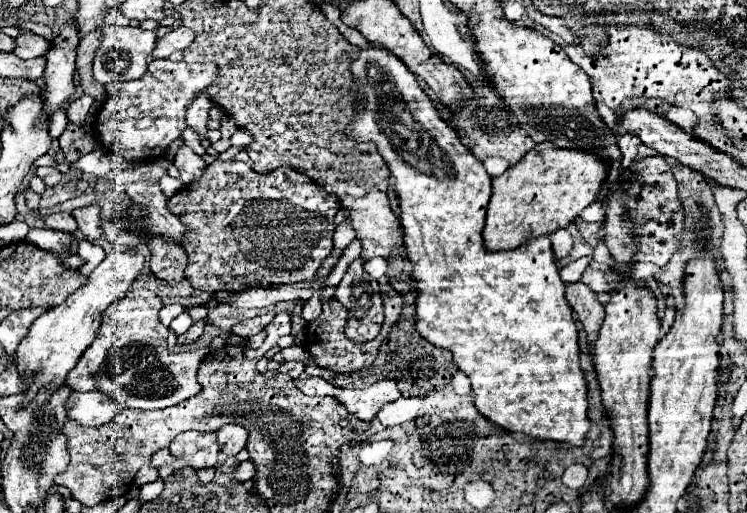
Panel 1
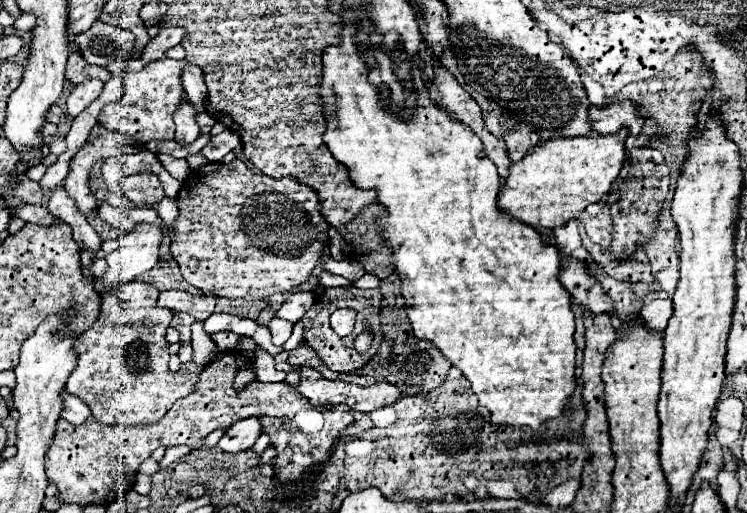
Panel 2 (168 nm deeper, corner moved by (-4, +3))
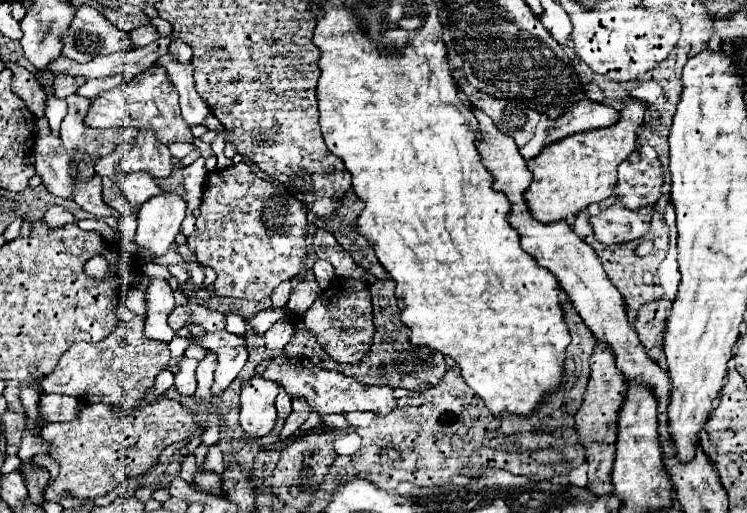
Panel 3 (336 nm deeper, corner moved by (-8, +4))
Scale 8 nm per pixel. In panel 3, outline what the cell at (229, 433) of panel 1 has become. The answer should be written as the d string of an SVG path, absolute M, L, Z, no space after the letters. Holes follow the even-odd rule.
M252 376L242 382L240 390L240 426L252 436L266 436L276 424L276 396L280 384Z

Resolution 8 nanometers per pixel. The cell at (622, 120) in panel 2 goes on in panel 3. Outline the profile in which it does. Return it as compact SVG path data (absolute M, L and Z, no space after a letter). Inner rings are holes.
M582 100L580 104L574 104L572 108L568 108L568 112L564 112L564 116L560 116L560 120L554 120L548 128L548 136L546 136L546 144L552 144L560 138L578 134L578 132L588 132L588 130L596 130L596 128L606 128L616 124L618 120L618 110L612 106L604 106L592 100Z

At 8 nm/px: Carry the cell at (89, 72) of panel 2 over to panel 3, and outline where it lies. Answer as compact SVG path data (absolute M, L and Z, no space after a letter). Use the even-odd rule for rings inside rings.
M56 76L54 78L54 96L66 98L78 90L78 86L84 82L84 78L68 78L68 76Z

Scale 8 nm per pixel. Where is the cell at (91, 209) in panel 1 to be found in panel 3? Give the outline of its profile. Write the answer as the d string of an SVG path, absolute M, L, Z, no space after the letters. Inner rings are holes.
M72 94L66 98L66 104L68 104L68 114L66 118L62 120L62 126L60 126L60 138L66 146L66 150L70 152L70 158L78 164L78 180L88 180L92 178L96 172L94 172L94 160L100 158L100 156L106 156L110 152L116 150L118 144L122 142L134 142L136 138L136 128L114 128L114 130L94 130L94 128L88 128L84 126L84 116L90 108L90 100L88 98L82 98L78 94Z

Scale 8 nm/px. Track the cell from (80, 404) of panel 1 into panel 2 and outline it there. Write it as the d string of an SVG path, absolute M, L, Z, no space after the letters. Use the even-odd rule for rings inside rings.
M62 391L62 399L64 399L64 403L62 403L62 415L60 415L62 419L66 419L66 421L70 421L74 425L80 425L80 423L88 421L90 409L88 409L88 405L84 401L80 401L80 397Z

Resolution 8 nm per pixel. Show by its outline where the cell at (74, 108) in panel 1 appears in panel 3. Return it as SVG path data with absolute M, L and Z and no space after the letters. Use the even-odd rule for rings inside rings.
M108 76L108 78L96 78L96 80L86 80L80 88L78 94L84 98L94 100L98 94L116 88L118 84L122 84L122 76Z

